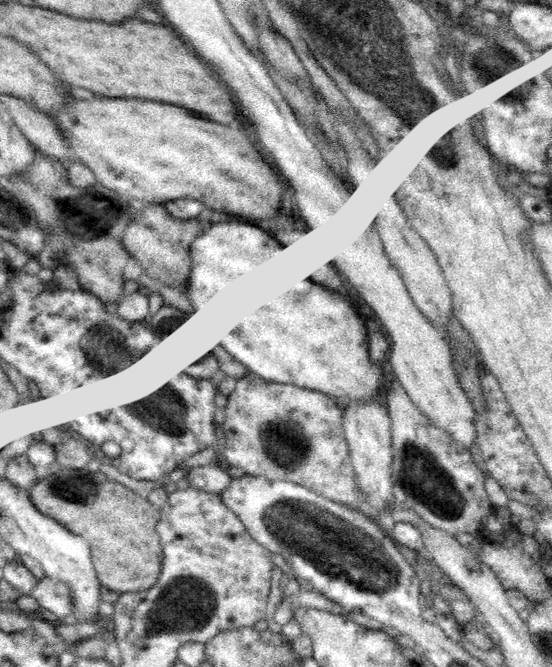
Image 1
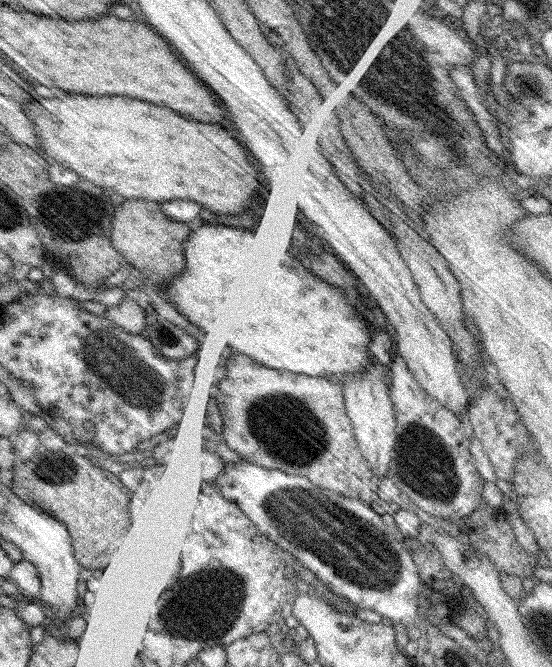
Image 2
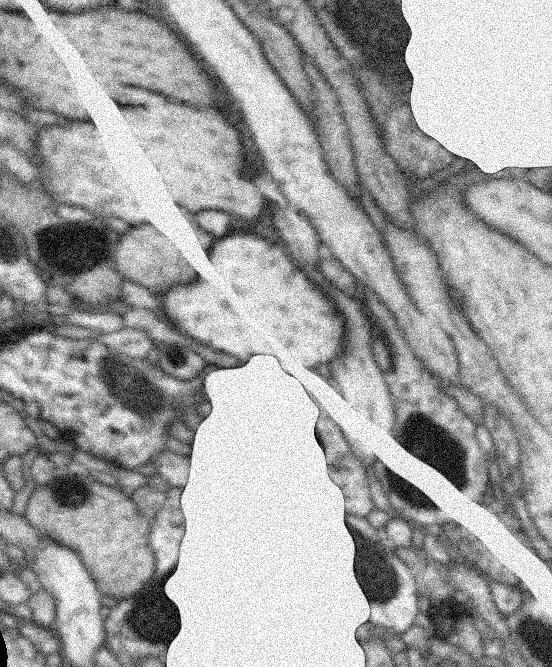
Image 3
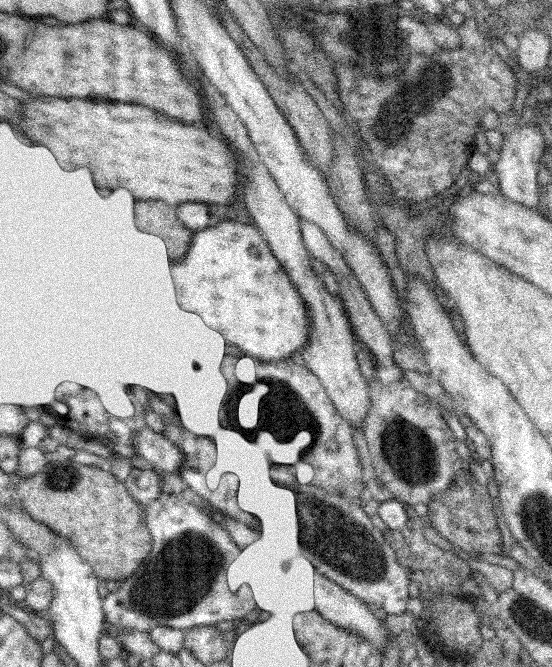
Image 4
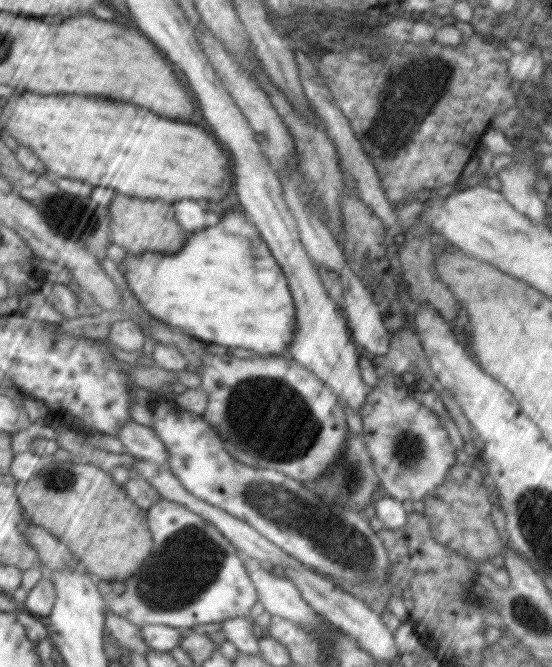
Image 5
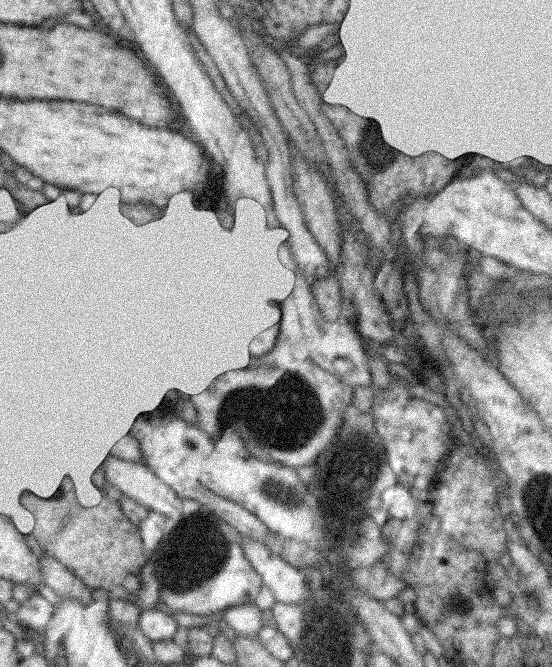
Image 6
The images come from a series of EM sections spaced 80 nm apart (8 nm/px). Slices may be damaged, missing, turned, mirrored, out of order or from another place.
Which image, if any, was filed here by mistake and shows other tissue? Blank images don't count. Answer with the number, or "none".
none

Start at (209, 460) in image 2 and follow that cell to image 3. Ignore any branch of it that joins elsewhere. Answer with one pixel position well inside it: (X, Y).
(179, 472)

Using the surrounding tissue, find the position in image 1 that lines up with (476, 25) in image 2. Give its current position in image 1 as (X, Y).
(448, 6)

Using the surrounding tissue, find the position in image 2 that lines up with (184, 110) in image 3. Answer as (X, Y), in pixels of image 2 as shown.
(172, 121)

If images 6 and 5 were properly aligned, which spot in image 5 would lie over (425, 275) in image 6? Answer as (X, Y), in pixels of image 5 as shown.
(416, 284)

